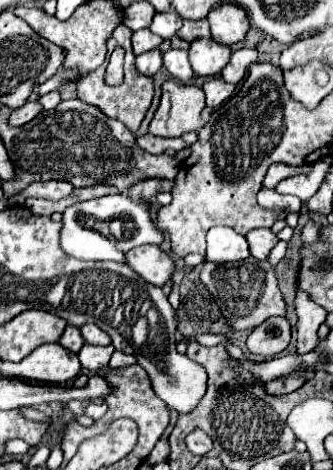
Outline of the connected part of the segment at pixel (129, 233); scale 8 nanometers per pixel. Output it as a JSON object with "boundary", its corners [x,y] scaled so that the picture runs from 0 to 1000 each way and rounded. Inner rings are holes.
{"boundary":[[[327,413],[303,421],[279,421],[261,430],[231,430],[207,438],[189,451],[183,468],[183,528],[225,549],[243,553],[345,553],[345,557],[375,557],[375,540],[393,528],[429,523],[429,519],[483,519],[489,515],[489,494],[471,489],[471,481],[453,468],[453,434],[423,430],[423,426],[393,426],[381,413]],[[351,468],[363,472],[357,494],[345,489]],[[282,477],[282,481],[255,481]],[[321,481],[321,489],[294,489],[288,483]]]}

